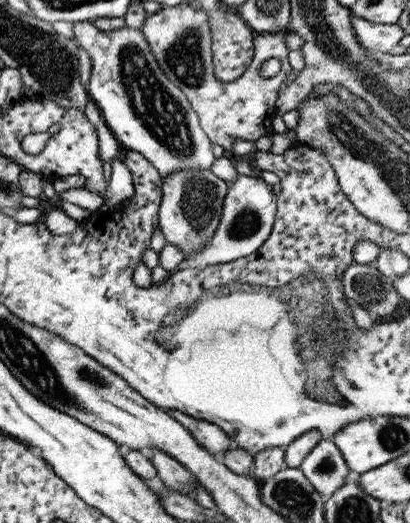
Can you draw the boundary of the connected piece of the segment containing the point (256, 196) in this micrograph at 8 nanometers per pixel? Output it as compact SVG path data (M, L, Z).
M238 175L226 190L222 203L220 220L212 238L196 252L190 252L177 266L177 270L188 267L202 269L208 265L230 262L252 254L272 230L276 215L276 196L271 187L266 185L260 176Z

